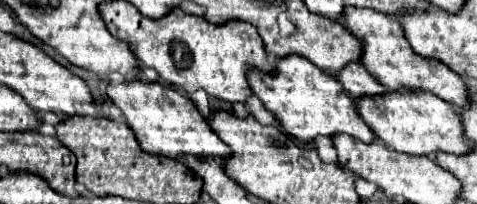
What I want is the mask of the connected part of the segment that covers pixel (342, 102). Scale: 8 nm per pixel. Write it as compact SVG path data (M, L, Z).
M280 58L274 76L252 70L250 88L264 102L264 106L278 116L284 130L302 144L312 144L318 136L334 138L336 134L348 134L366 144L376 140L376 134L358 114L356 100L342 88L342 84L332 74L318 70L318 66L314 66L306 58Z

